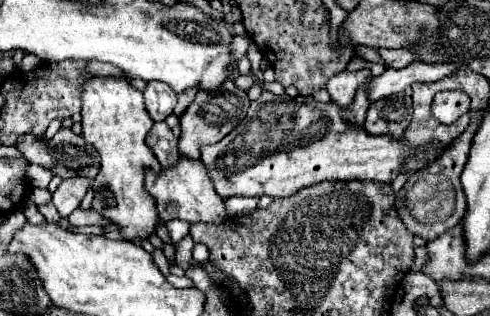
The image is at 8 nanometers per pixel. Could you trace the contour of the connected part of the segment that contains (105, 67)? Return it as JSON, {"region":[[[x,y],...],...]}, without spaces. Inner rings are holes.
{"region":[[[90,60],[86,62],[86,72],[90,76],[112,76],[112,74],[122,74],[118,72],[118,68],[114,68],[112,64],[102,64],[98,60]]]}

